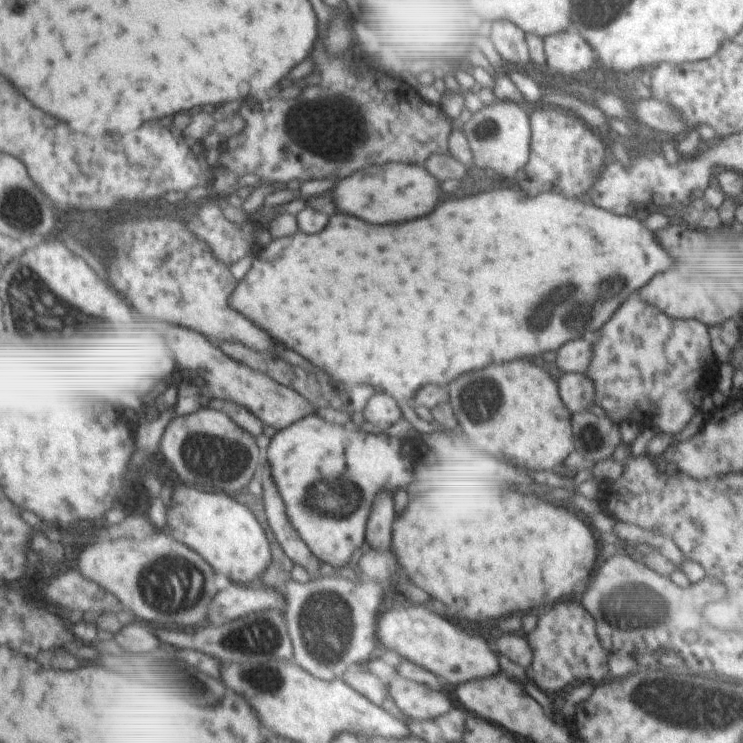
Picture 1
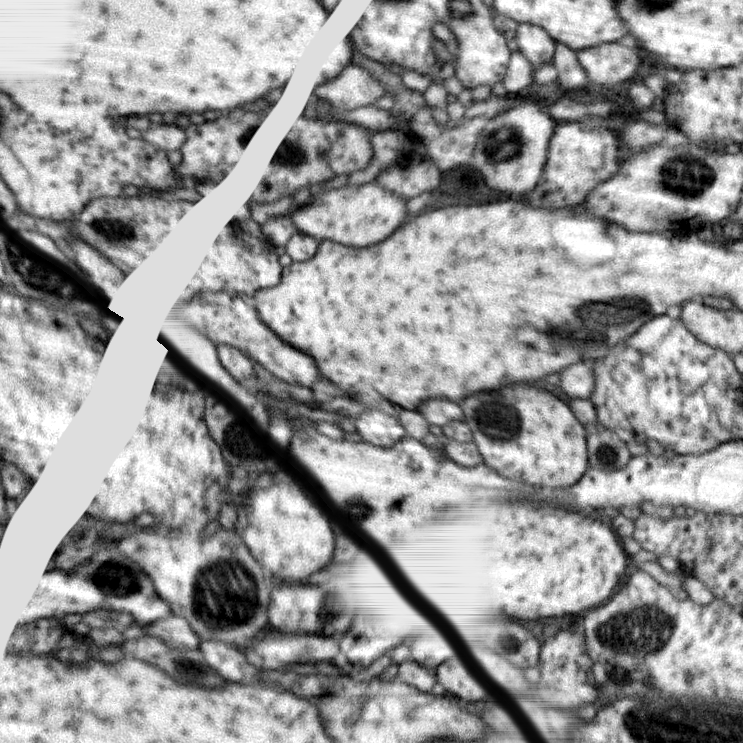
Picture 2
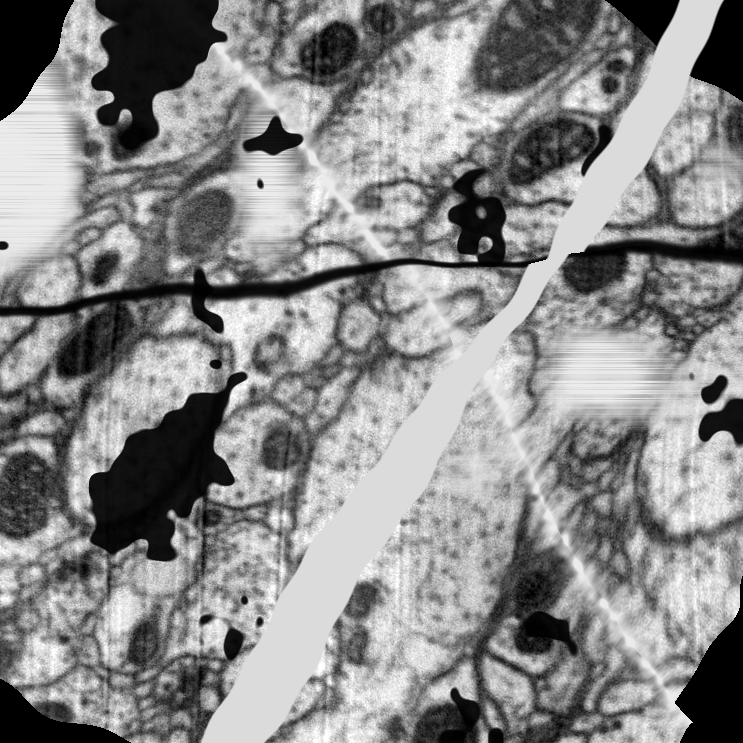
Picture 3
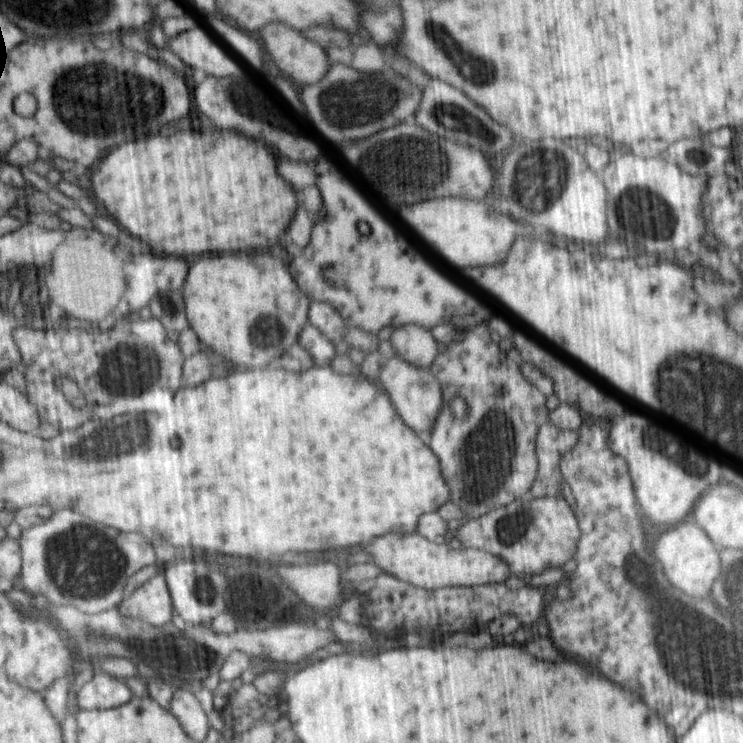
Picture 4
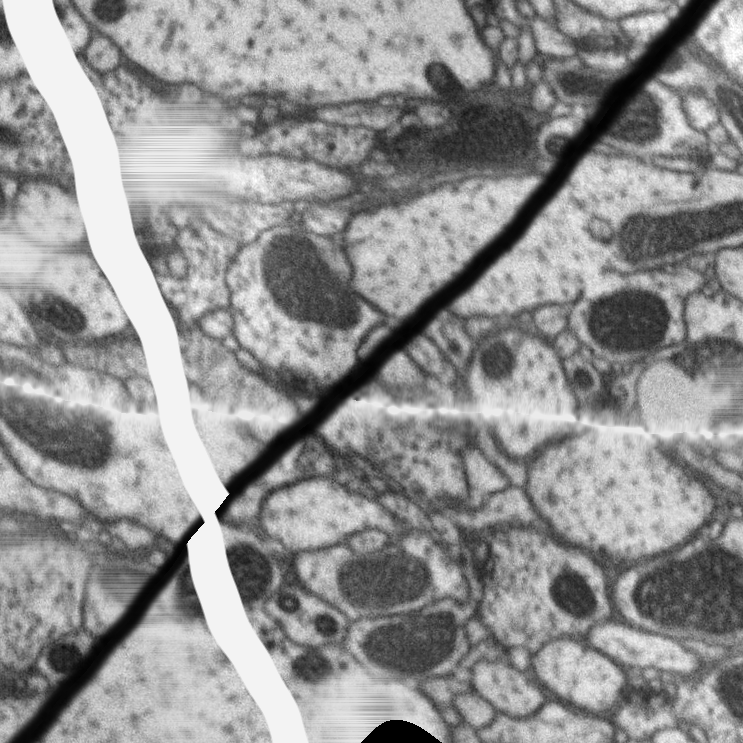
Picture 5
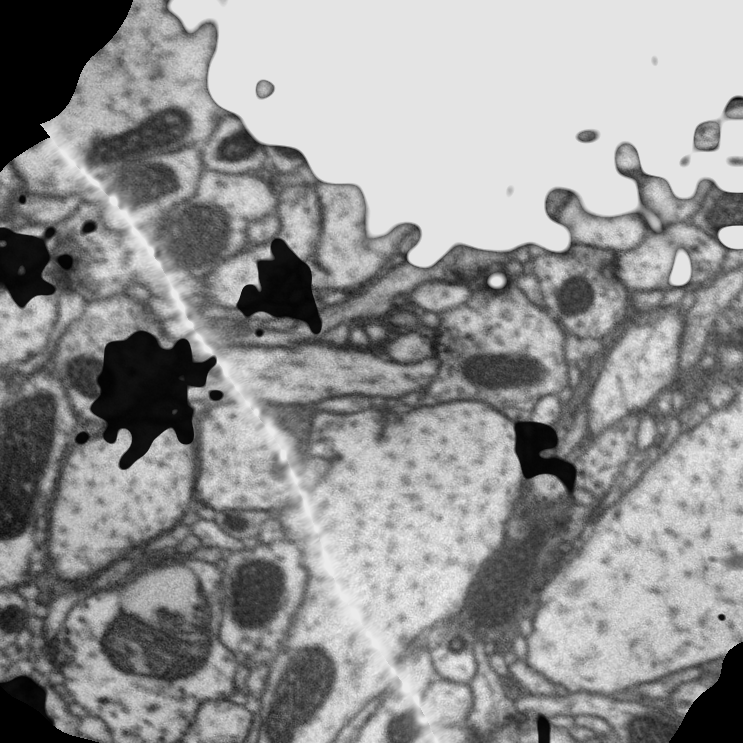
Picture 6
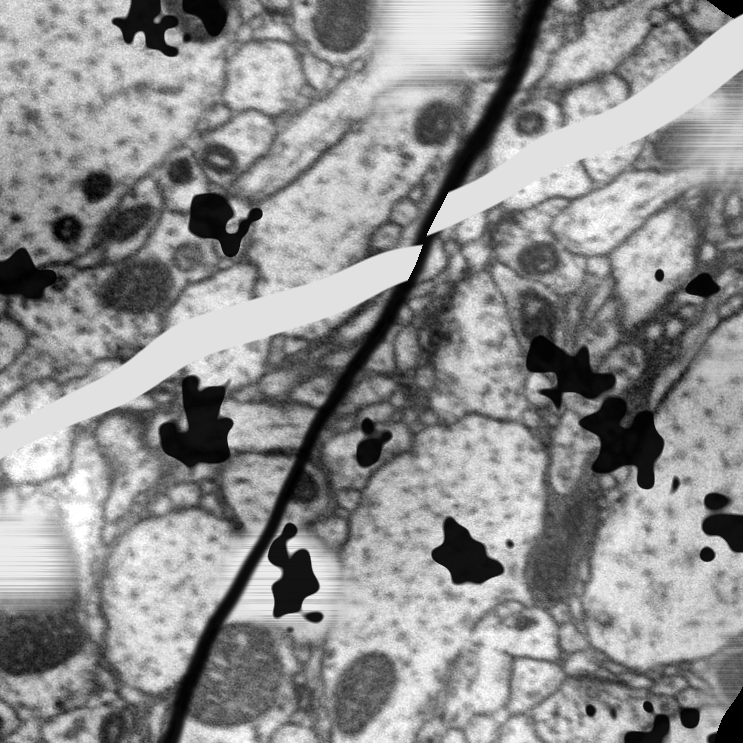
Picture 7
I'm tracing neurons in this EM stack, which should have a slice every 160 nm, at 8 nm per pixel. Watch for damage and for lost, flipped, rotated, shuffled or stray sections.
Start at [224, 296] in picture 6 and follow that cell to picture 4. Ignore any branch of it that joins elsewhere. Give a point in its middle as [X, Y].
[453, 232]

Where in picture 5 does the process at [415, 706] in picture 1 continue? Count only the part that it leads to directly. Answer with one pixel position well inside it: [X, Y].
[506, 689]

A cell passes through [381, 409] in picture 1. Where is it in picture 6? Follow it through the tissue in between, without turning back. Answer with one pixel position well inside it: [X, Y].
[413, 347]

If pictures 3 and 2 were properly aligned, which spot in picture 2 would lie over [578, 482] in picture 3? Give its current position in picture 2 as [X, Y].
[377, 146]

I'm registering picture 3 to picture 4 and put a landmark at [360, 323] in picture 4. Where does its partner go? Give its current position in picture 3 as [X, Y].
[326, 354]

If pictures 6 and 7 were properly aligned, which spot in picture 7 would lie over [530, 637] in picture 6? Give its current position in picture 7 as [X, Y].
[599, 599]

